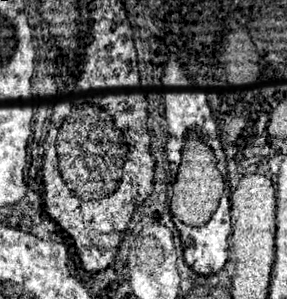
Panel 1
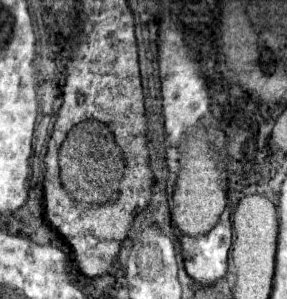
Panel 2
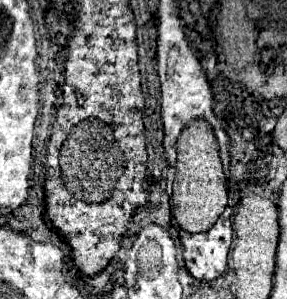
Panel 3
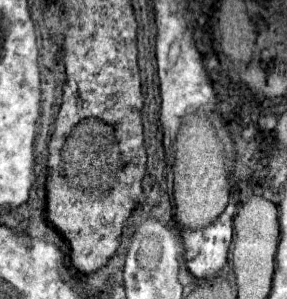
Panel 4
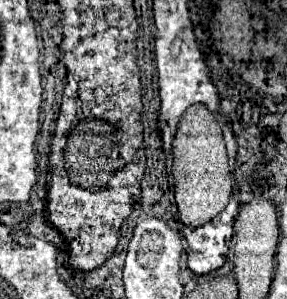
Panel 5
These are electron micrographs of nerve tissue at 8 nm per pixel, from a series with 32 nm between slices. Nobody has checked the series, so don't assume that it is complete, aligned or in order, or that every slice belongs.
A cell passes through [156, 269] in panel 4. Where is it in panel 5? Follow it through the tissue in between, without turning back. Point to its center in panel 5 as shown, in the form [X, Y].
[151, 274]

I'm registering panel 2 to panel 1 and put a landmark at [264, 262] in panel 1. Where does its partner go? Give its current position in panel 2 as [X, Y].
[264, 274]

